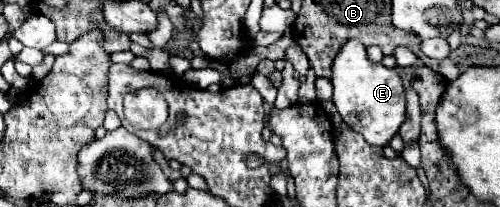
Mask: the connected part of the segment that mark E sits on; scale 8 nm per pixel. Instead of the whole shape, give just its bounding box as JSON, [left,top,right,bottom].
[331,39,405,145]

